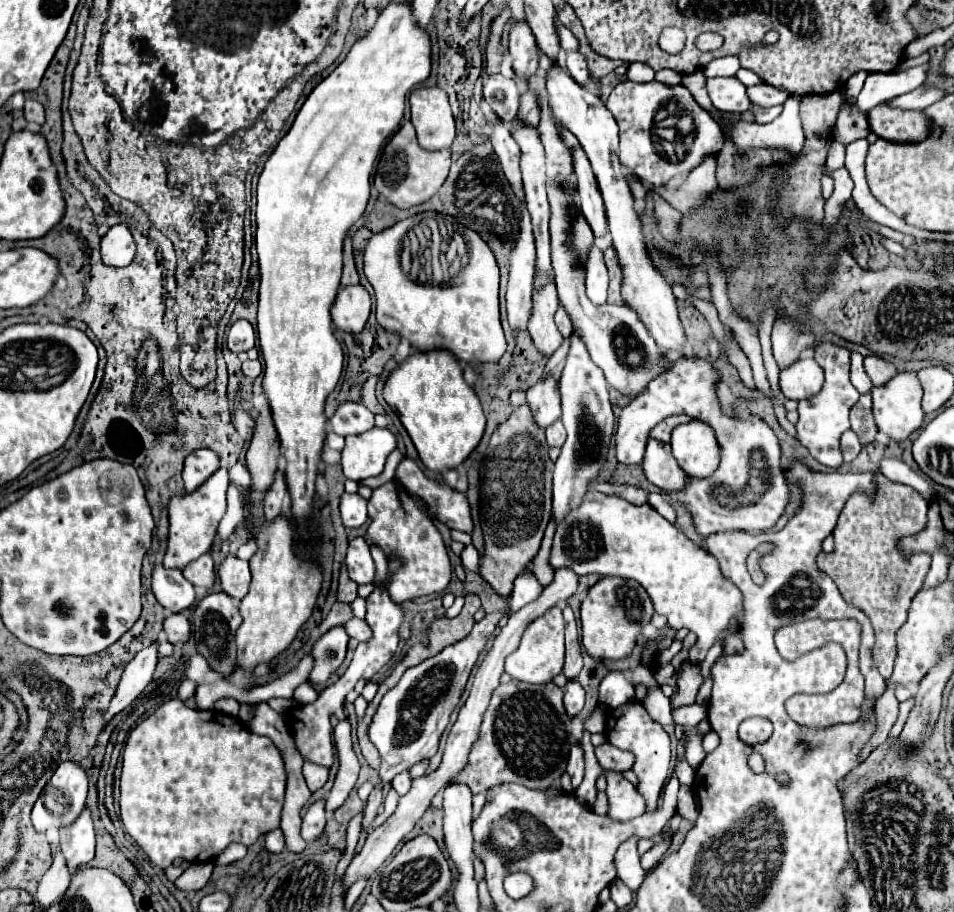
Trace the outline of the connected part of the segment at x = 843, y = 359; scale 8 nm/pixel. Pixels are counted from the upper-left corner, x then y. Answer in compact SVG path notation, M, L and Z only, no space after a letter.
M822 344L814 350L816 362L824 368L826 380L820 390L820 394L812 398L804 398L798 402L798 422L796 422L796 434L802 446L808 448L808 452L824 466L840 468L844 464L842 452L840 452L840 436L850 428L848 412L858 402L860 392L850 382L850 350L834 346L834 344Z

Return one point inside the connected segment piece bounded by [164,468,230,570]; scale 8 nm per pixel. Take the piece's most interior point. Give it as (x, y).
(194, 518)

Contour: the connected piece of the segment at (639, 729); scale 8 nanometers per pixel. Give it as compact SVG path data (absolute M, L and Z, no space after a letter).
M628 702L628 704L608 710L606 738L610 744L618 746L620 750L628 750L636 756L632 770L638 776L638 792L646 800L646 814L654 812L658 806L658 798L662 794L662 788L670 776L670 736L666 734L666 730L658 722L654 722L648 716L646 708L640 702Z

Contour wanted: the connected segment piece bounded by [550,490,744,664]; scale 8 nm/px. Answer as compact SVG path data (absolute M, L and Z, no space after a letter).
M594 490L588 492L582 506L578 508L578 514L572 514L570 518L566 518L566 522L562 522L562 526L556 528L550 564L554 570L558 566L570 566L580 576L596 572L600 576L632 578L638 584L642 584L654 602L654 610L668 618L668 628L675 631L688 628L690 632L694 632L698 636L698 644L694 644L690 648L692 664L700 664L706 658L706 652L716 644L720 634L730 628L732 620L736 620L738 626L734 632L730 632L722 640L722 650L724 650L724 654L742 654L744 652L744 644L742 644L744 598L742 598L740 588L722 574L720 564L712 554L708 554L704 548L694 544L686 534L682 534L678 528L674 528L650 504L636 506L618 496L608 496L608 494L594 492Z

